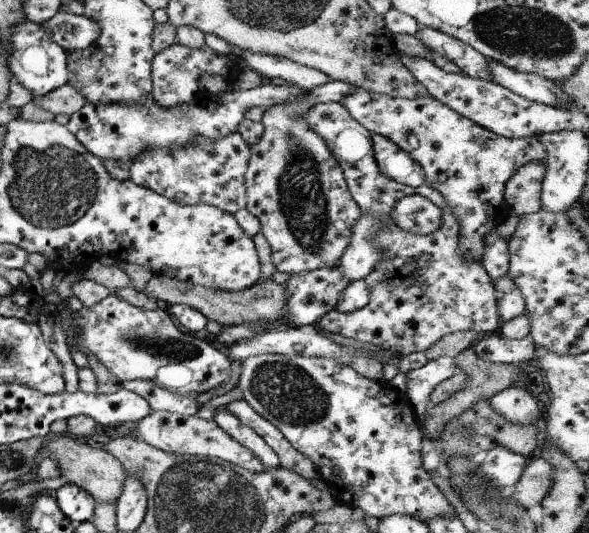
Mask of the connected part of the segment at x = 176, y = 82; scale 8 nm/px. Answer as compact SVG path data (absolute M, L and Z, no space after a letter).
M180 43L164 49L160 54L156 54L152 67L150 68L150 84L152 85L152 96L154 101L158 101L162 107L174 107L178 103L188 103L198 91L198 79L208 73L210 75L220 75L227 81L234 80L243 70L240 57L237 51L234 55L220 55L206 45L204 49L190 49Z

